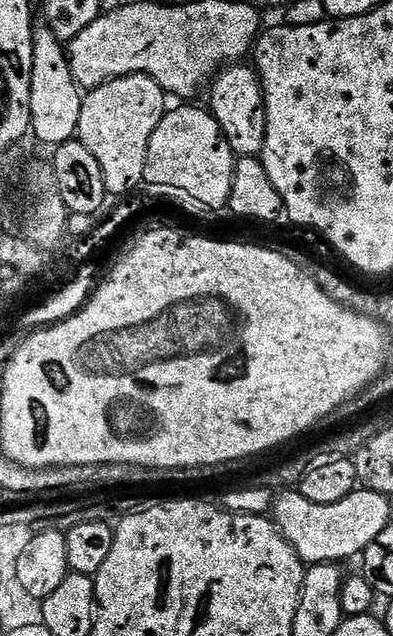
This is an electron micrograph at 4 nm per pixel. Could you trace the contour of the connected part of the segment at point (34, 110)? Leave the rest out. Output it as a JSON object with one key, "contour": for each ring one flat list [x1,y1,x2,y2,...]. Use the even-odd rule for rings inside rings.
{"contour":[[35,27,32,50,32,102,30,103,30,127,33,139,42,144,57,146,75,139,78,135,83,89,79,88,70,73,68,52,63,41,56,38,51,28]]}

